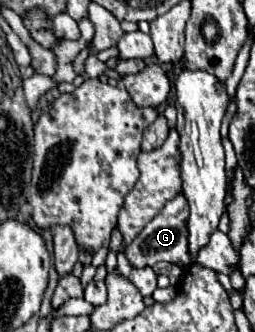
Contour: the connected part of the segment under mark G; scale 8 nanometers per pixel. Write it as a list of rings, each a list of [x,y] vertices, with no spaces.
[[[177,194],[175,198],[171,198],[163,210],[159,212],[159,216],[155,216],[145,228],[143,232],[129,244],[125,246],[125,254],[129,258],[129,262],[133,262],[133,266],[153,266],[159,260],[167,260],[177,264],[179,268],[187,268],[193,262],[193,256],[189,254],[189,230],[187,230],[187,216],[189,216],[189,202],[183,194]]]

